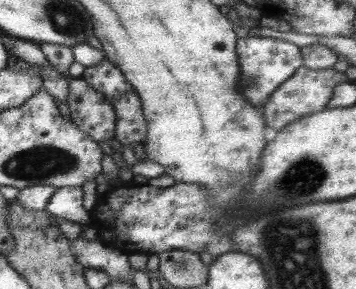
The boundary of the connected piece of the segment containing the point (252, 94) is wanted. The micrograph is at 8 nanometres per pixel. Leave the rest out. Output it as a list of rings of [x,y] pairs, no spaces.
[[[247,36],[239,39],[237,55],[238,63],[241,66],[241,72],[238,76],[239,93],[255,108],[261,108],[265,105],[267,99],[271,97],[270,94],[278,89],[279,85],[290,80],[295,71],[303,64],[299,47],[267,37]]]

